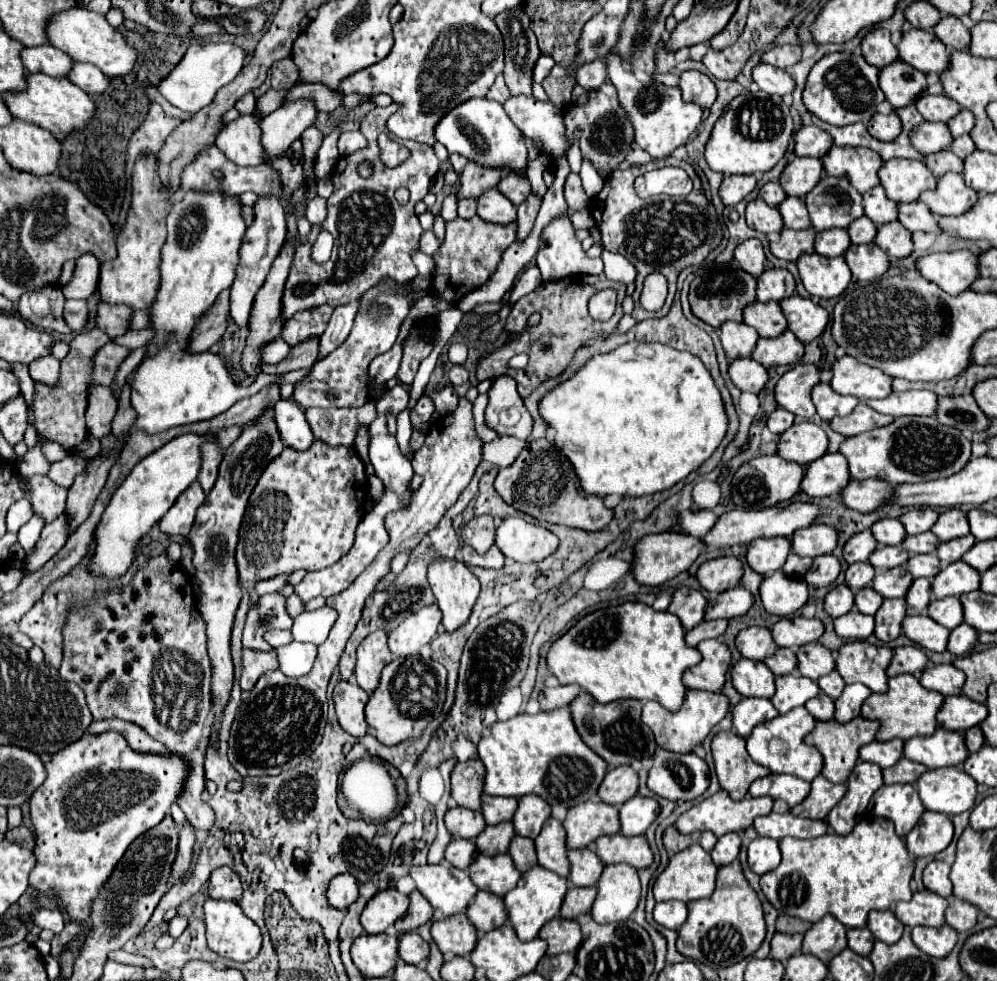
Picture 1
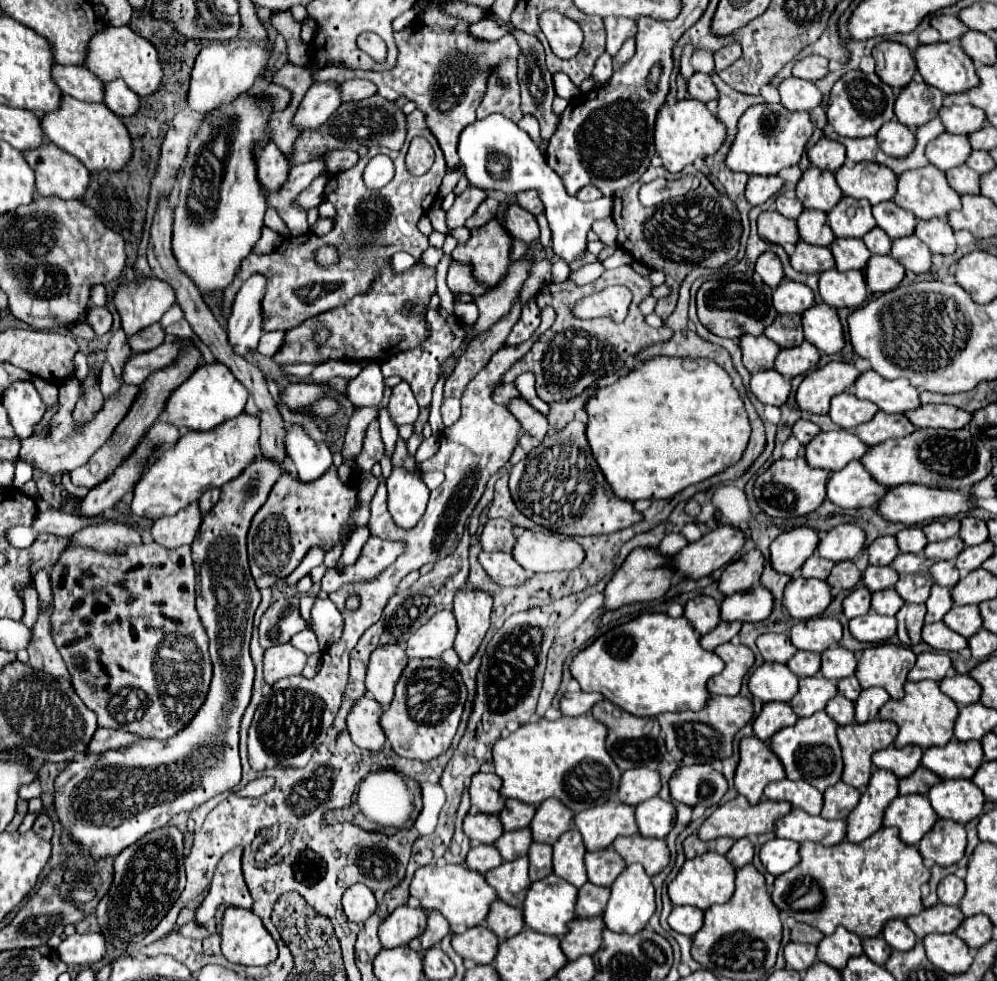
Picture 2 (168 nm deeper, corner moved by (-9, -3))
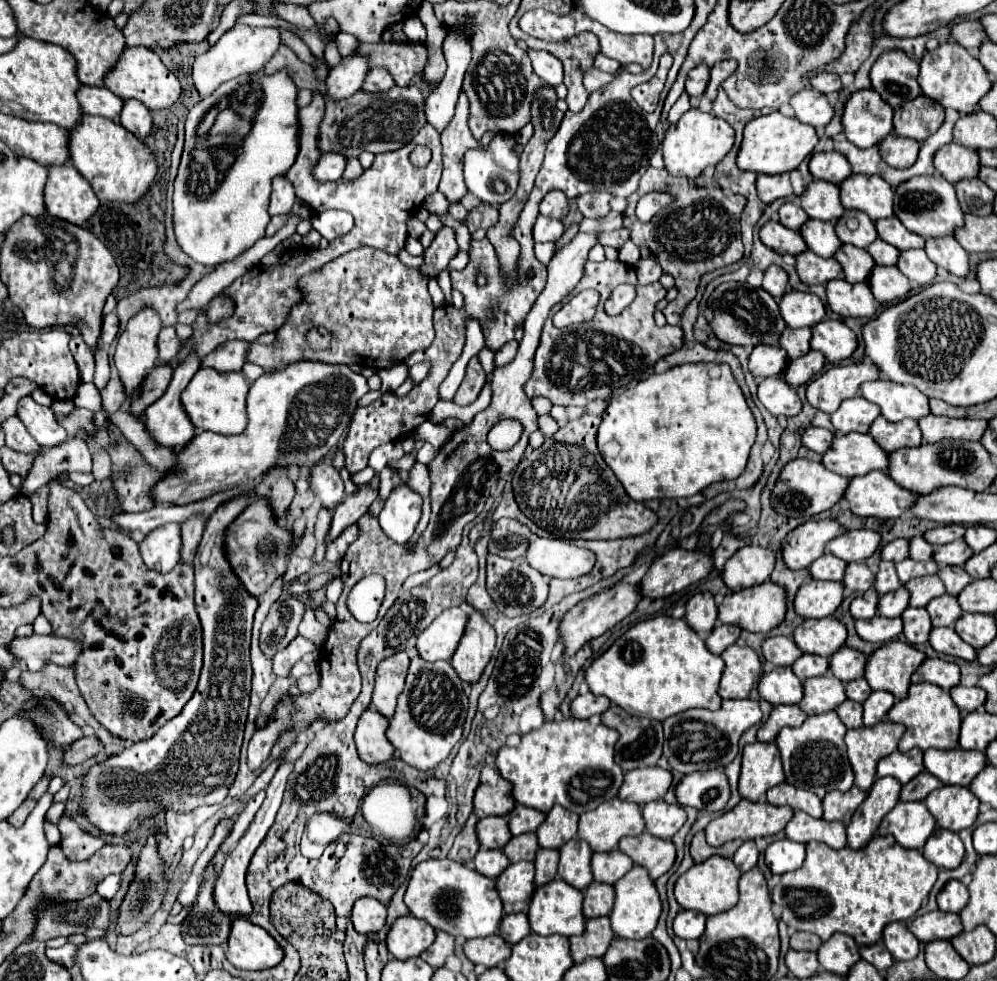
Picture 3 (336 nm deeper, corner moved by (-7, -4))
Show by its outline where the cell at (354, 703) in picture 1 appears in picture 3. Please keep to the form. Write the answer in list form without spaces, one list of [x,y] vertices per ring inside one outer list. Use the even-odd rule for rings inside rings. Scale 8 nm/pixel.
[[[367,708],[361,714],[361,718],[357,722],[355,744],[357,744],[357,752],[363,762],[383,764],[393,758],[395,748],[391,746],[391,742],[385,736],[387,726],[389,726],[389,720],[373,708]]]

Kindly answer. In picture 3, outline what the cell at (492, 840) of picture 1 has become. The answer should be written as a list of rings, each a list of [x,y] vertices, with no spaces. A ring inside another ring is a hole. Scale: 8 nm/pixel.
[[[535,834],[513,836],[511,842],[503,848],[505,856],[507,856],[511,862],[521,862],[521,860],[533,862],[537,850],[539,850],[539,844],[537,844],[537,836],[535,836]]]

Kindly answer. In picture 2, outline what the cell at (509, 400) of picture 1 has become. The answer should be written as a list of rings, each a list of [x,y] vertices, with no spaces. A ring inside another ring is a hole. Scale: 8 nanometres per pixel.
[[[513,397],[507,403],[507,409],[513,413],[513,417],[517,417],[517,421],[521,423],[521,429],[525,433],[529,433],[535,439],[543,439],[543,435],[547,433],[547,417],[543,413],[539,413],[537,409],[533,409],[525,399],[521,397]]]

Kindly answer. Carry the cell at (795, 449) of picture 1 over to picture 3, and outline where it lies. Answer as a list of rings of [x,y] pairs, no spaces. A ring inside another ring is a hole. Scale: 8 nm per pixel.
[[[851,432],[847,436],[835,436],[833,446],[823,454],[823,466],[845,478],[855,478],[871,470],[887,470],[889,452],[869,434]]]

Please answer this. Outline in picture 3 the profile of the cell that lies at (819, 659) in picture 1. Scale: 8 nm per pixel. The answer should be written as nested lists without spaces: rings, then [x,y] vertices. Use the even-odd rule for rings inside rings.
[[[847,646],[839,648],[829,658],[829,670],[841,682],[851,682],[851,680],[863,676],[865,674],[865,664],[867,664],[867,656],[863,652],[859,652],[859,650],[847,648]]]

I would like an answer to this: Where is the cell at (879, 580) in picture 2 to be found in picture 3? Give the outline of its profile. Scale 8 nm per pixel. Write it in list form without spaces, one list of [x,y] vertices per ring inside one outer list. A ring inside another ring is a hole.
[[[883,560],[879,564],[879,572],[877,572],[877,578],[875,578],[875,590],[883,596],[883,594],[889,594],[889,592],[895,592],[897,588],[901,588],[901,580],[897,578],[895,564]]]

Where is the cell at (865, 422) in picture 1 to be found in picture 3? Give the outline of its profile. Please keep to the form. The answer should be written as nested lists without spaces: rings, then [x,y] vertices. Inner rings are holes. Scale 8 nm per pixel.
[[[879,416],[871,424],[869,434],[887,452],[895,452],[901,448],[915,448],[915,446],[923,444],[917,422],[909,420],[909,418],[903,422],[887,422],[883,416]]]

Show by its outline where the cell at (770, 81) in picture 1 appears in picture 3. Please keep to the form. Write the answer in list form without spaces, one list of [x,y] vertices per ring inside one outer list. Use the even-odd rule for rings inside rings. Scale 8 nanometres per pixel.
[[[801,90],[791,98],[791,108],[795,110],[795,118],[803,124],[809,124],[813,128],[825,128],[833,118],[833,108],[825,94],[819,94],[817,90]]]

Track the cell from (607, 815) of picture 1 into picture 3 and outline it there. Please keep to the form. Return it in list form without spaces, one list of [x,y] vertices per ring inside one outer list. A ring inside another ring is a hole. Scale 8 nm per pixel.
[[[619,798],[599,804],[597,810],[581,814],[579,838],[585,840],[593,852],[607,852],[617,848],[623,836],[639,836],[645,830],[641,808]]]

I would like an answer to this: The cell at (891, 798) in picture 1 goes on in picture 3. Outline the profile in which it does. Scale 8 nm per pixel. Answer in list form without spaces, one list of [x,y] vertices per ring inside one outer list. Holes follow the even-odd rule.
[[[899,802],[879,826],[881,836],[891,834],[905,848],[923,848],[933,830],[935,818],[925,802]]]

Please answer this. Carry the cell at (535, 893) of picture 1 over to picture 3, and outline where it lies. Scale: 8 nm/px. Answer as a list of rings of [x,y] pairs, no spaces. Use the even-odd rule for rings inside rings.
[[[557,878],[549,882],[547,886],[541,886],[535,890],[535,896],[529,906],[529,924],[531,930],[539,936],[551,936],[551,934],[561,934],[561,936],[579,936],[585,932],[585,916],[583,916],[583,892],[575,890],[569,886],[565,880]]]

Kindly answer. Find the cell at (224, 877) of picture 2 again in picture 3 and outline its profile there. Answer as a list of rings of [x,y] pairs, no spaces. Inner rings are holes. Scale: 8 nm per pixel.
[[[283,762],[283,764],[277,768],[277,772],[275,772],[275,776],[273,776],[271,784],[269,784],[267,790],[265,790],[267,796],[265,796],[265,800],[263,800],[263,806],[259,808],[257,816],[253,818],[249,830],[247,830],[245,836],[239,840],[239,844],[227,854],[227,860],[225,860],[225,864],[223,864],[223,868],[221,868],[219,876],[217,876],[217,882],[215,882],[215,902],[217,902],[219,910],[223,910],[225,914],[231,914],[231,916],[233,916],[233,914],[235,914],[235,916],[249,916],[249,914],[251,914],[251,902],[249,902],[247,888],[245,888],[247,866],[249,866],[249,862],[251,862],[255,850],[259,848],[259,844],[263,842],[263,838],[267,836],[269,828],[271,828],[273,822],[275,822],[275,816],[277,816],[277,810],[279,810],[279,806],[281,806],[281,798],[283,798],[283,792],[285,792],[287,776],[291,774],[293,764],[295,764],[295,762]]]

